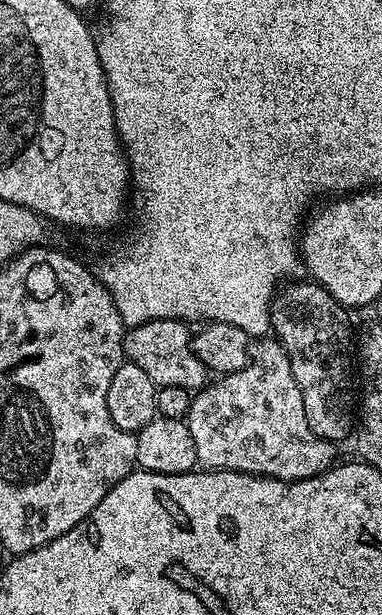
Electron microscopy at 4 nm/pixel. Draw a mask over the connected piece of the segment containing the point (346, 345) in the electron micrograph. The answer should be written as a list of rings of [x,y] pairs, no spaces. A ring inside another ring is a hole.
[[[291,281],[286,285],[280,286],[279,290],[275,292],[274,299],[271,300],[271,331],[277,342],[287,351],[289,365],[293,369],[293,381],[297,381],[297,389],[301,389],[301,401],[305,401],[305,421],[309,421],[309,429],[313,429],[313,433],[317,433],[317,437],[321,437],[322,439],[340,441],[339,439],[345,438],[347,434],[348,438],[356,430],[357,426],[357,347],[353,342],[353,331],[351,335],[352,312],[348,308],[340,305],[318,283],[314,281],[306,281],[307,283],[295,282]]]

